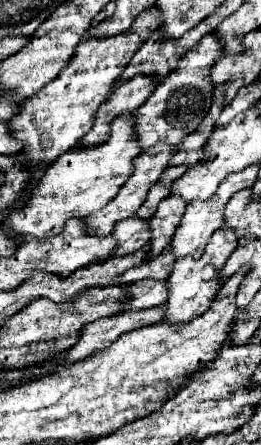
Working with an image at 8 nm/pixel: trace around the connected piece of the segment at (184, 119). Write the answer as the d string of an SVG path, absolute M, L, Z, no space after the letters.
M208 34L204 36L180 62L178 68L168 74L160 86L154 90L154 94L142 104L134 116L136 116L136 132L138 132L138 142L142 150L148 150L150 146L160 142L170 142L170 144L180 144L188 134L192 134L198 124L204 120L204 116L210 110L212 104L212 92L214 84L210 78L210 68L216 64L220 54L224 52L224 42Z

